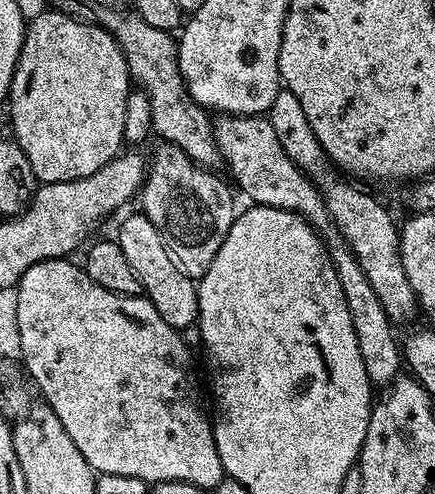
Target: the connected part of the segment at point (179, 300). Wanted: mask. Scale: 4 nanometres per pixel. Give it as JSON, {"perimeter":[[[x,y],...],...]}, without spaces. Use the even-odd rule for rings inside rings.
{"perimeter":[[[143,214],[129,216],[117,228],[115,239],[123,250],[123,255],[127,257],[127,262],[131,262],[131,270],[141,283],[142,293],[159,310],[159,315],[163,322],[167,322],[173,328],[182,330],[185,327],[196,325],[197,322],[197,286],[187,274],[175,266],[173,256],[169,252],[169,247],[163,242],[159,230]]]}

